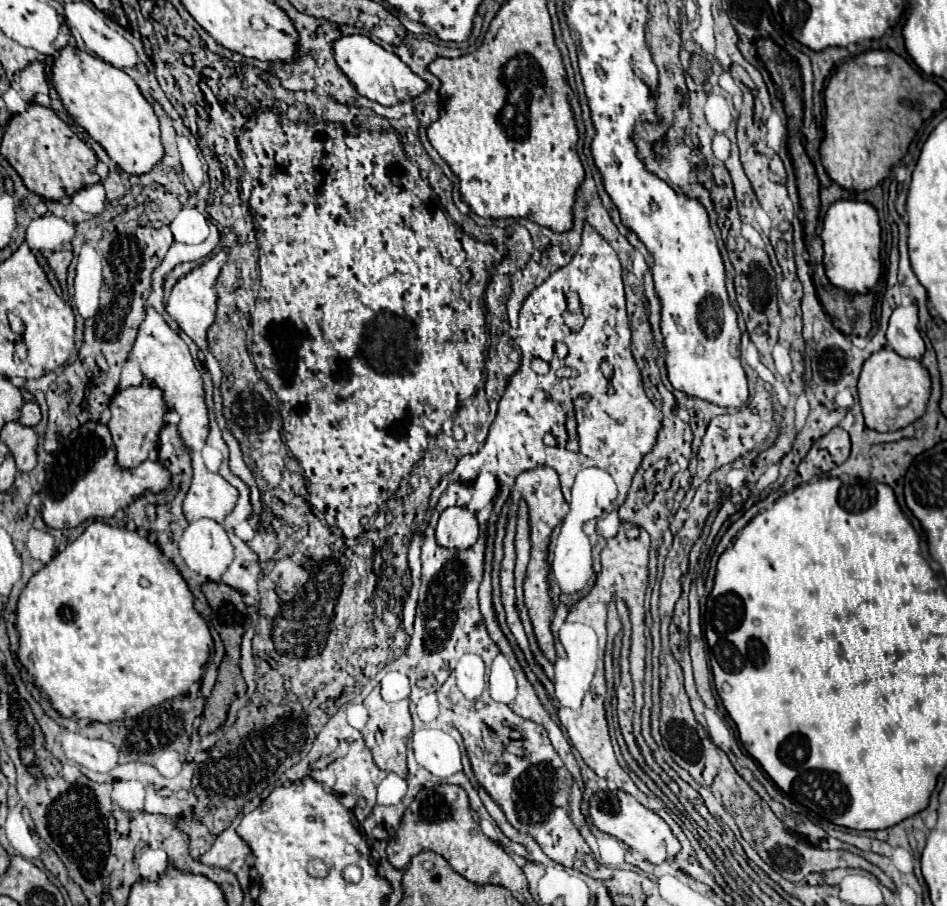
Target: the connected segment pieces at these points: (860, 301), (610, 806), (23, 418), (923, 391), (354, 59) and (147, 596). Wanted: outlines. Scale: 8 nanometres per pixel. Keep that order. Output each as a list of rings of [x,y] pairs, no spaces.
[[[810,261],[810,265],[812,265],[812,281],[816,293],[832,325],[836,325],[836,329],[840,329],[844,335],[866,337],[872,327],[872,319],[870,319],[872,305],[874,305],[872,293],[856,295],[856,293],[846,293],[842,289],[836,289],[824,275],[822,261],[818,265]]]
[[[600,791],[600,793],[594,793],[590,797],[590,801],[588,801],[588,815],[590,815],[592,823],[602,833],[608,833],[608,835],[620,839],[622,843],[626,843],[626,847],[630,847],[632,851],[640,853],[650,863],[670,861],[680,851],[680,843],[672,835],[672,831],[664,823],[664,819],[658,817],[654,811],[646,809],[644,805],[640,805],[626,791],[616,791],[616,793],[612,793],[612,791],[608,791],[608,793],[606,791]]]
[[[30,401],[30,403],[26,403],[26,405],[22,407],[22,413],[20,413],[20,419],[18,419],[18,421],[20,421],[20,425],[36,427],[40,419],[42,419],[42,415],[40,415],[38,405],[36,405],[34,401]]]
[[[890,347],[872,353],[858,377],[858,397],[866,427],[874,431],[896,431],[924,415],[930,397],[928,371],[916,359],[904,359]]]
[[[346,35],[346,37],[340,37],[340,39],[334,41],[332,49],[334,49],[336,65],[350,79],[354,89],[362,97],[366,97],[370,101],[376,101],[380,105],[390,107],[390,105],[396,105],[398,101],[410,101],[410,99],[418,97],[428,87],[418,75],[414,75],[400,61],[400,57],[396,57],[394,53],[382,49],[380,45],[376,45],[366,35]]]
[[[100,521],[90,523],[88,529],[74,543],[70,543],[48,565],[44,565],[38,573],[34,573],[30,577],[28,585],[24,587],[24,591],[20,593],[20,599],[18,599],[16,631],[20,635],[18,651],[16,651],[18,661],[34,677],[36,687],[48,695],[50,705],[62,717],[88,719],[88,721],[98,721],[98,723],[112,723],[112,721],[120,721],[120,719],[130,719],[130,717],[136,717],[140,713],[148,711],[154,705],[160,705],[160,703],[174,699],[178,695],[186,695],[190,685],[200,681],[200,677],[204,673],[204,665],[210,657],[210,649],[214,647],[204,619],[194,609],[194,597],[192,597],[186,581],[182,579],[182,575],[174,567],[174,563],[170,559],[166,559],[154,543],[150,543],[146,537],[140,537],[136,531],[128,531],[122,527],[110,527],[110,525],[104,525]]]

